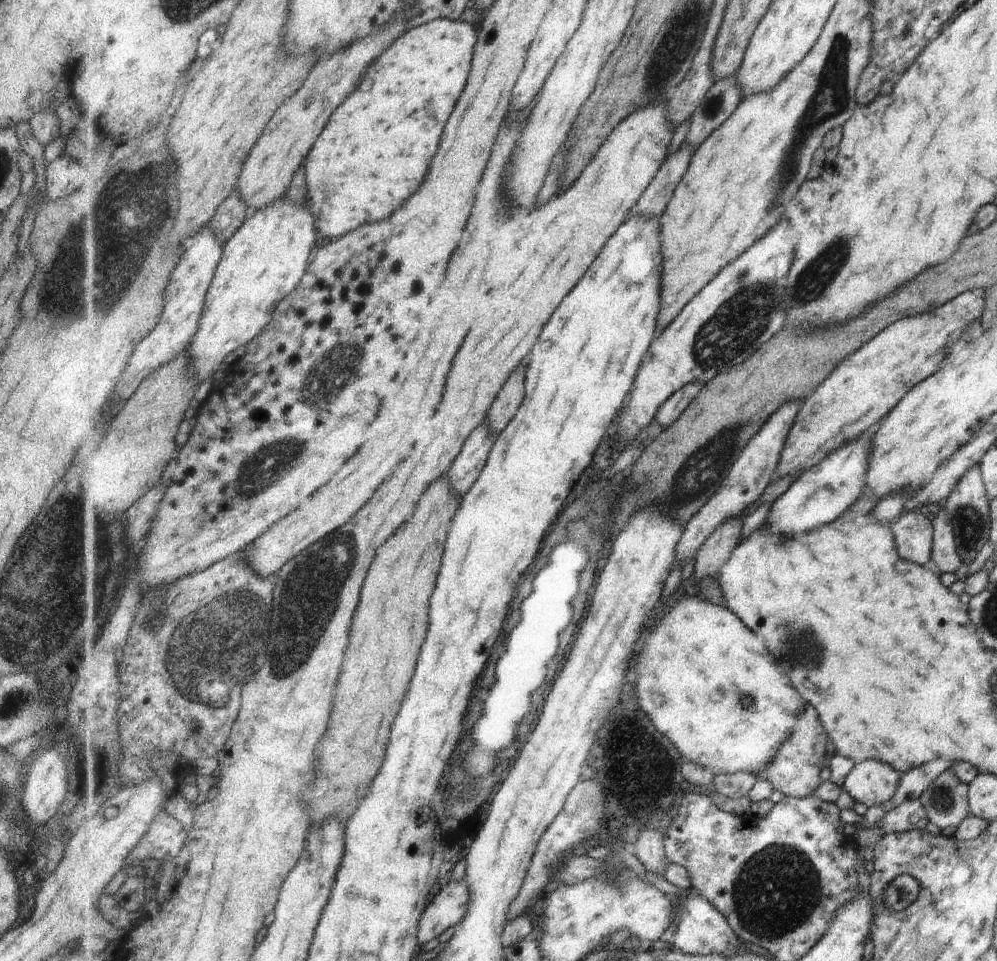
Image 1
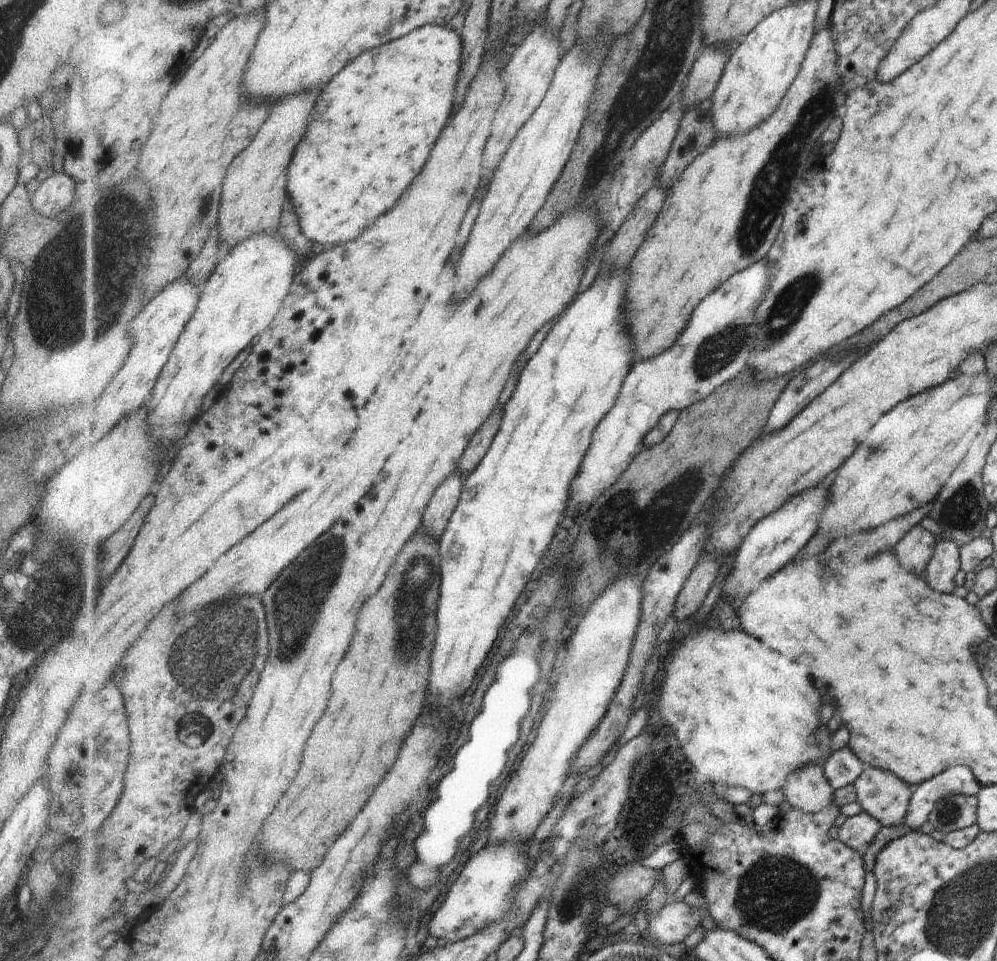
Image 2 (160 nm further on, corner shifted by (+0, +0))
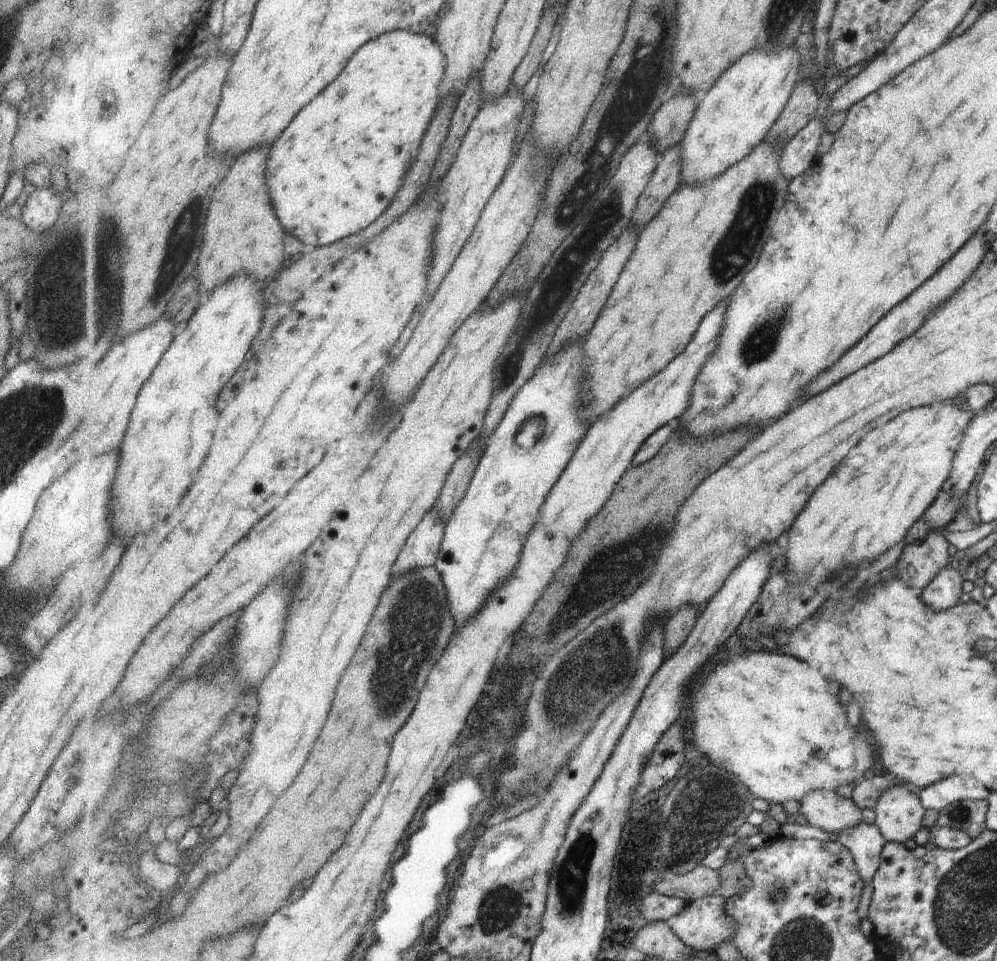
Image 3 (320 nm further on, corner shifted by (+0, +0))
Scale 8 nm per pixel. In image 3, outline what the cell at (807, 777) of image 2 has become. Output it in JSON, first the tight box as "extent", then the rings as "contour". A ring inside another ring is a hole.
{"extent":[802,790,863,834],"contour":[[[816,790],[802,803],[807,824],[839,834],[863,823],[863,814],[851,799],[838,791]]]}

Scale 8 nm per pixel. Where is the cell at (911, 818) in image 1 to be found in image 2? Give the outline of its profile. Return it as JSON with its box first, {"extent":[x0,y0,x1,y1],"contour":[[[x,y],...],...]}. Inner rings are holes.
{"extent":[901,764,980,829],"contour":[[[957,764],[953,768],[943,770],[927,781],[912,788],[908,812],[903,818],[901,826],[920,829],[927,820],[927,813],[933,802],[943,798],[945,794],[963,794],[974,796],[979,790],[980,784],[975,780],[971,770],[963,764]]]}

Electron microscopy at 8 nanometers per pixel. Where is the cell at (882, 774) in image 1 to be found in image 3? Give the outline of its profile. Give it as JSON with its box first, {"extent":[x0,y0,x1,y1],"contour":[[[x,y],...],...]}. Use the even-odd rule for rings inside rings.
{"extent":[874,785,924,844],"contour":[[[893,785],[877,799],[874,813],[874,825],[881,836],[886,841],[905,844],[922,827],[924,808],[914,791]]]}

